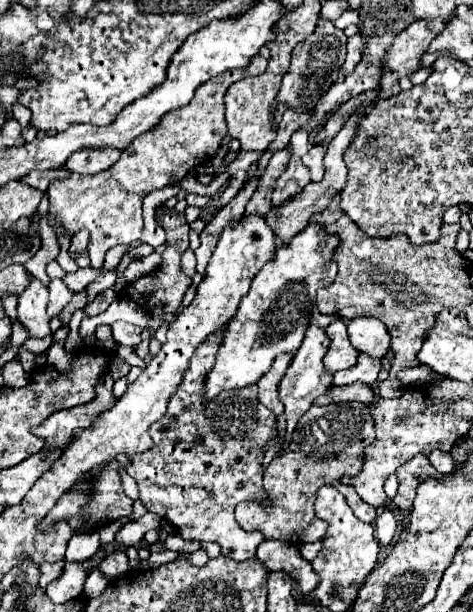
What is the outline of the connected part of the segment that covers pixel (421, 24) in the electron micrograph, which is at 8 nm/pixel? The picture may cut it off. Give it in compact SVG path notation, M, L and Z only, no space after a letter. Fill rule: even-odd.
M416 20L404 32L394 38L384 62L384 70L392 70L398 76L410 76L422 68L422 56L430 42L444 30L446 20Z

